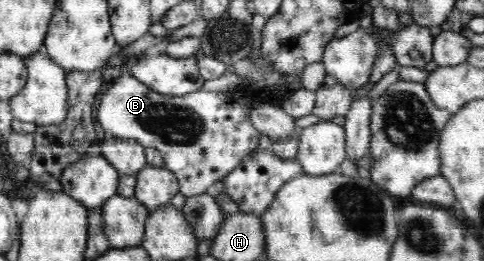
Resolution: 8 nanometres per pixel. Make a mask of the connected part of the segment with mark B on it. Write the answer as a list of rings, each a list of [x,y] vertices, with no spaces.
[[[264,56],[257,61],[244,57],[233,65],[240,84],[228,88],[228,92],[200,89],[182,96],[165,95],[152,90],[135,76],[120,76],[102,95],[96,114],[98,126],[118,139],[128,139],[160,152],[164,167],[179,180],[179,192],[186,197],[202,194],[258,150],[261,132],[250,121],[256,107],[270,104],[283,108],[298,88],[318,91],[324,86],[327,74],[323,62],[314,62],[301,69],[293,81]]]

